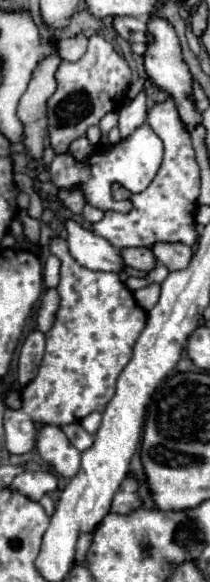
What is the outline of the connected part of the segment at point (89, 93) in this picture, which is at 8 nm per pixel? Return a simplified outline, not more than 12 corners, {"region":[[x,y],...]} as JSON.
{"region":[[100,35],[46,101],[54,153],[124,105],[130,67]]}

